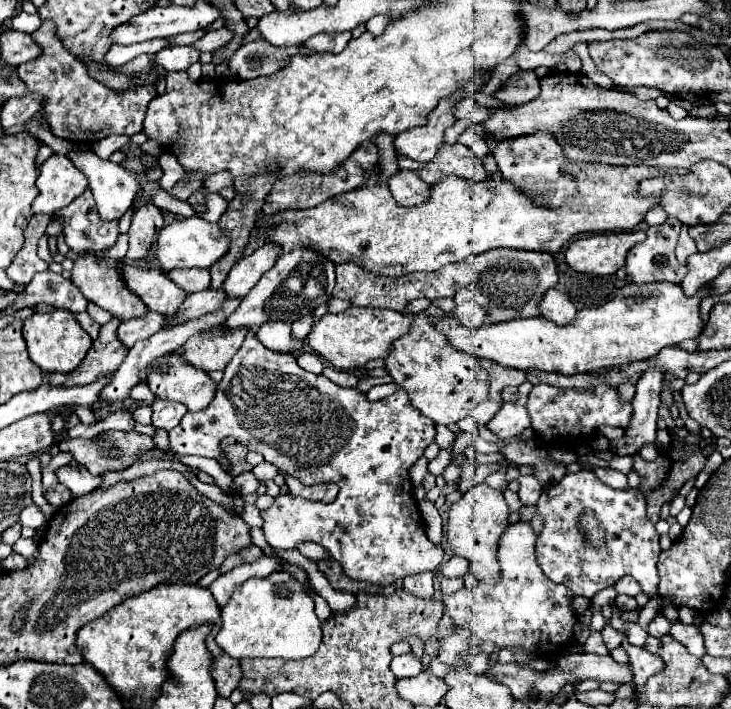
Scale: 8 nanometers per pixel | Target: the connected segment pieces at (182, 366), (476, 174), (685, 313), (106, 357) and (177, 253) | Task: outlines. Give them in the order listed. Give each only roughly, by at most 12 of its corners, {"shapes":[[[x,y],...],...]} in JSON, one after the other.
{"shapes":[[[173,355],[169,373],[151,373],[157,399],[195,413],[213,401],[217,383]],[[443,143],[431,163],[401,157],[413,169],[433,185],[447,175],[485,181],[489,173],[461,143]],[[627,283],[559,327],[545,317],[469,331],[455,349],[561,375],[655,357],[699,337],[677,283]],[[113,317],[101,327],[83,365],[51,373],[53,385],[87,385],[113,373],[127,355]],[[199,215],[157,235],[163,269],[211,267],[229,235]]]}

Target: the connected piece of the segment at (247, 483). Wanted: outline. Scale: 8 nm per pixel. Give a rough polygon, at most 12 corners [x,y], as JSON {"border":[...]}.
{"border":[[251,472],[233,479],[243,496],[253,495],[260,482]]}

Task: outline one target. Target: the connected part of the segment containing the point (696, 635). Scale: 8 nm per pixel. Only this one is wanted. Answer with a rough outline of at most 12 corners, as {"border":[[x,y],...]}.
{"border":[[675,623],[669,633],[699,659],[705,641],[699,627]]}

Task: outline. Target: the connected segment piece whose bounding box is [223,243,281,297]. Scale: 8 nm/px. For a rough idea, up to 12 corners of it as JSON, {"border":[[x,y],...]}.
{"border":[[269,243],[229,271],[223,291],[245,297],[273,267],[281,245]]}

